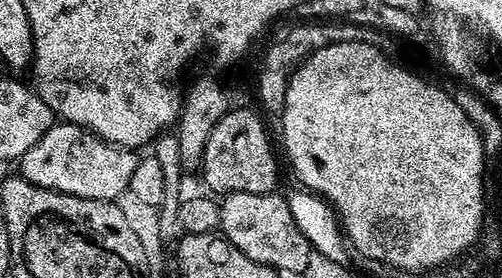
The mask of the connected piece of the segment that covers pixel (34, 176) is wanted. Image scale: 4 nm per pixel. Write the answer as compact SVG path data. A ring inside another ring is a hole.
M58 121L19 159L19 174L48 190L108 202L129 189L137 160L128 146L115 146L82 126Z

